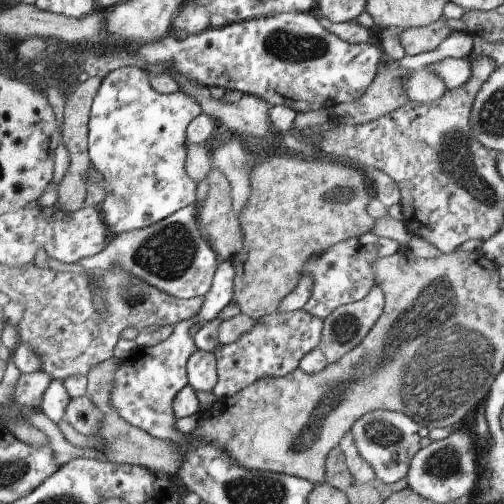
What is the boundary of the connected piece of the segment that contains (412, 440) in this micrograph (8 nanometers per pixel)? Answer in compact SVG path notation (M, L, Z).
M377 410L370 411L357 419L352 425L351 432L358 452L372 467L376 478L385 483L394 484L407 477L412 458L421 449L421 437L418 434L420 428L419 423L407 414L389 410Z

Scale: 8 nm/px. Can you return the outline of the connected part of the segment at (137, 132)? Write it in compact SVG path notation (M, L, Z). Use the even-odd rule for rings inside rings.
M144 68L115 69L108 72L91 111L90 152L96 170L108 184L108 200L101 207L110 226L110 241L120 240L136 230L148 230L166 218L196 202L198 184L188 176L188 129L204 108L196 98L180 90L162 94L150 82Z

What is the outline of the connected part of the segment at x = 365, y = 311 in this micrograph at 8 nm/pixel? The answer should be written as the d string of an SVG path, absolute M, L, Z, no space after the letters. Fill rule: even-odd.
M374 285L372 290L366 294L366 298L358 302L338 307L337 310L323 319L322 340L317 346L326 356L330 363L335 363L343 358L344 354L350 353L352 349L364 340L368 331L376 324L385 306L384 291L380 286Z

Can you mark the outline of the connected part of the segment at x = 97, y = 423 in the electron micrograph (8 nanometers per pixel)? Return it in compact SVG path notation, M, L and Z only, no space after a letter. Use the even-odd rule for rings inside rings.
M89 395L71 400L66 419L77 431L86 436L96 436L102 430L106 414Z

